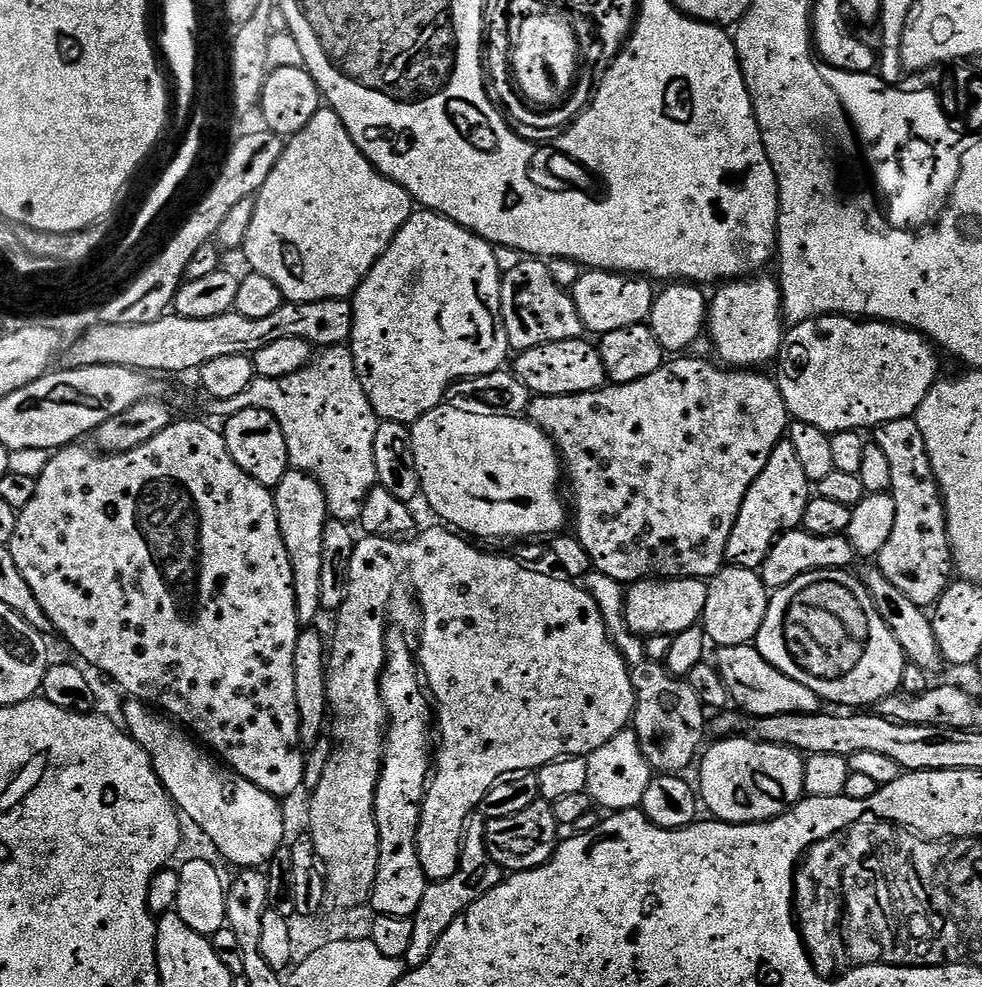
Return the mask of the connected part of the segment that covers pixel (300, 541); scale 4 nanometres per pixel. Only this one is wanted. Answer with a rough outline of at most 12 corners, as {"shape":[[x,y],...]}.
{"shape":[[289,470],[274,489],[301,625],[321,615],[330,513],[315,476]]}

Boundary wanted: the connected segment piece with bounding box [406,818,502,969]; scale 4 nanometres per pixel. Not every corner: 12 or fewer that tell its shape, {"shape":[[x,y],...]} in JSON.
{"shape":[[486,824],[464,829],[460,862],[429,883],[414,922],[409,969],[502,879]]}

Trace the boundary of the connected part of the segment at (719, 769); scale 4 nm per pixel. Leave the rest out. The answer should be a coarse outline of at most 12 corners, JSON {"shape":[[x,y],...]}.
{"shape":[[733,734],[707,745],[698,796],[725,824],[800,803],[805,757]]}

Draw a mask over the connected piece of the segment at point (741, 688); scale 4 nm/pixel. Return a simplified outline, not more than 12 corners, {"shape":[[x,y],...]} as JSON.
{"shape":[[752,644],[721,648],[716,669],[752,718],[819,712]]}

